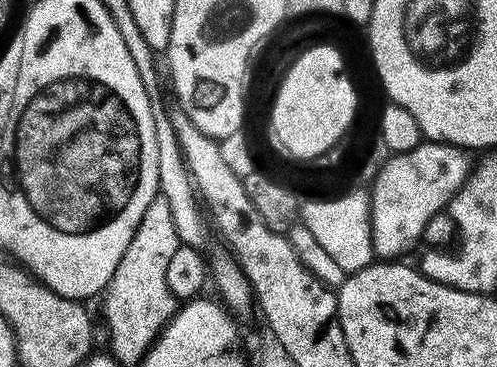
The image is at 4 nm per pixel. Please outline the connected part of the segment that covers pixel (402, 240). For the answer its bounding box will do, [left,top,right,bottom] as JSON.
[369,141,472,261]

